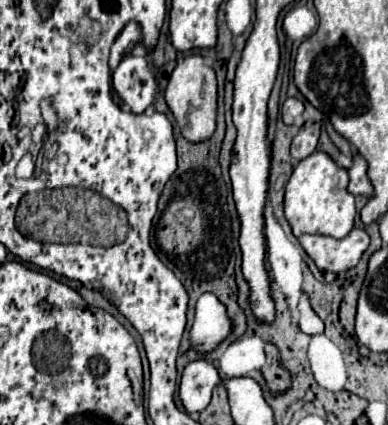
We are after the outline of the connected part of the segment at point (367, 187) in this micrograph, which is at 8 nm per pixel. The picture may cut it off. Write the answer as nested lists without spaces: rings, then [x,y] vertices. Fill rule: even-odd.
[[[354,152],[354,156],[352,156],[352,166],[348,168],[348,176],[350,176],[350,184],[348,184],[350,194],[354,194],[354,196],[372,194],[372,184],[366,174],[366,160],[358,152]]]

